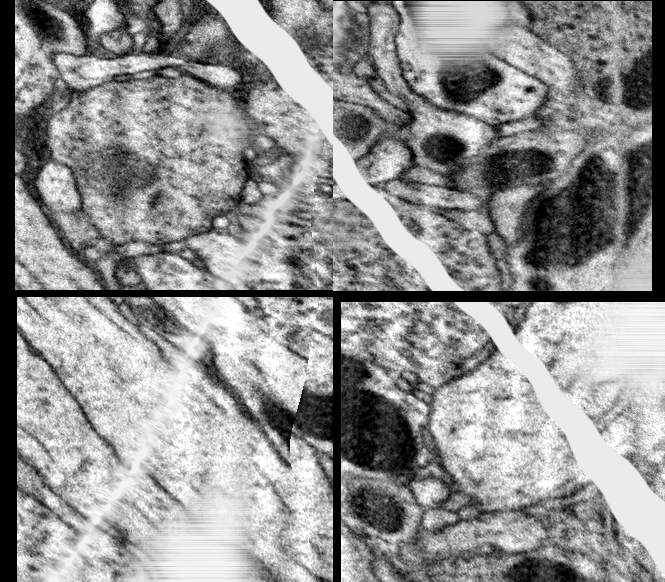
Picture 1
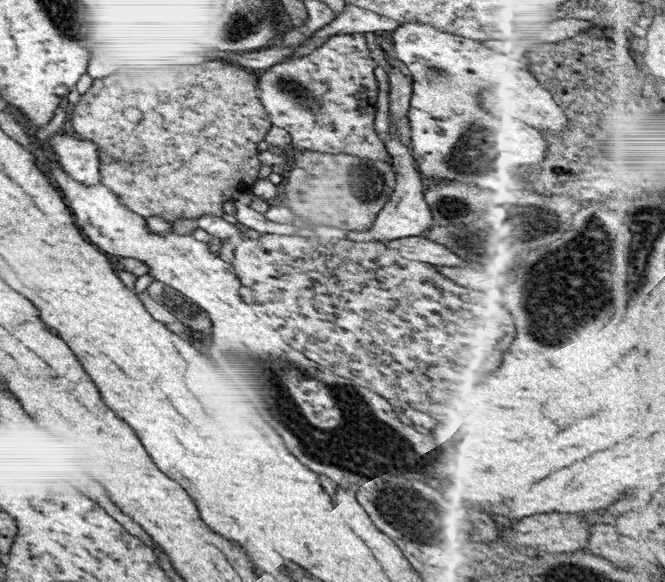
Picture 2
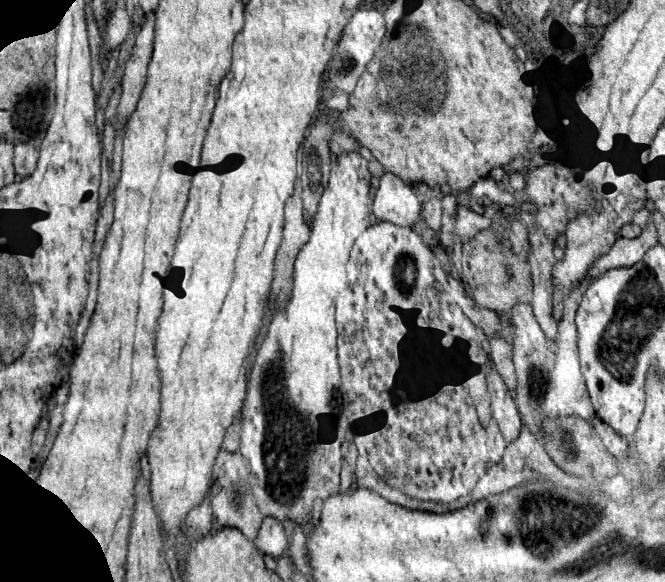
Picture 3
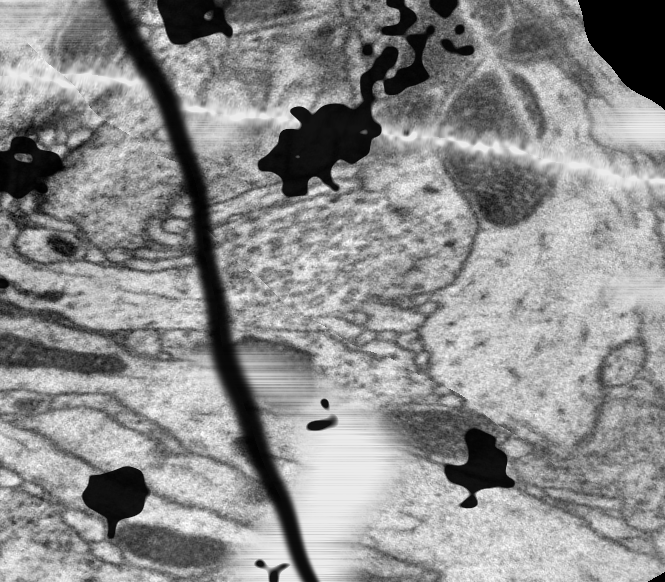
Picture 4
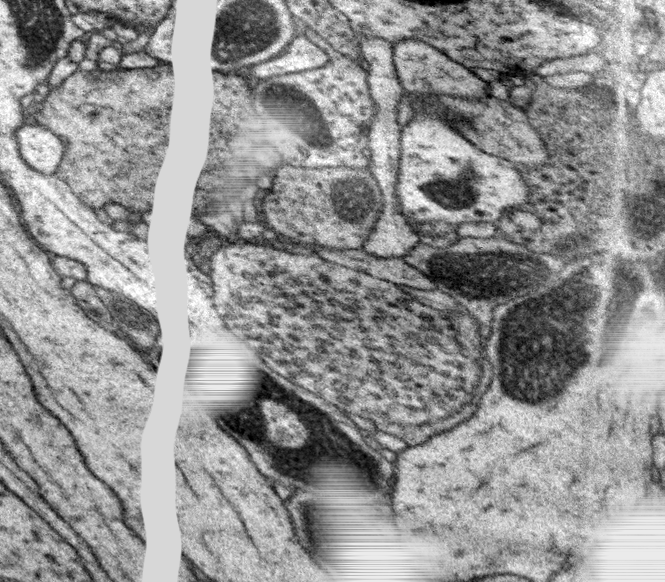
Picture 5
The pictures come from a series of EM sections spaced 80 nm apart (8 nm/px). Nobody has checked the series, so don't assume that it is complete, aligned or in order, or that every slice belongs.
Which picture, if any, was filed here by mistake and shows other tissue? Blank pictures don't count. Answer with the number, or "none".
none

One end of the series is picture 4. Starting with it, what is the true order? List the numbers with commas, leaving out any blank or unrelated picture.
4, 5, 2, 1, 3

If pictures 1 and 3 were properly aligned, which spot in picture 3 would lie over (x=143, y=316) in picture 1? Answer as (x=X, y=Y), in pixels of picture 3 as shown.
(x=308, y=169)

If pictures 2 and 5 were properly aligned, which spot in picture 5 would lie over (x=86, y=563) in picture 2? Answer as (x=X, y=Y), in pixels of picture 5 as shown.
(x=4, y=556)

